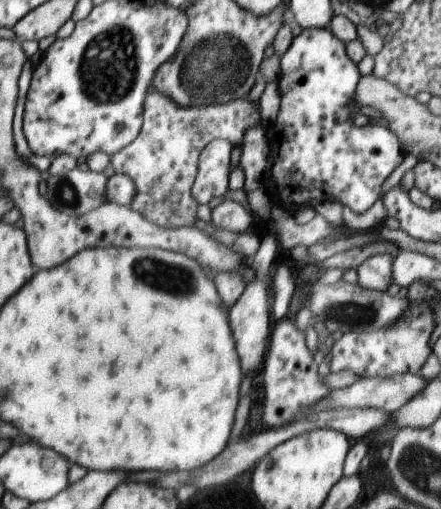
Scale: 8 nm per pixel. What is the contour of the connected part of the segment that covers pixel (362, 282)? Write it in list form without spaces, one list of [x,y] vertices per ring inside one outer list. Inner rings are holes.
[[[368,254],[355,269],[357,285],[376,292],[386,292],[392,282],[392,259],[390,255]]]

